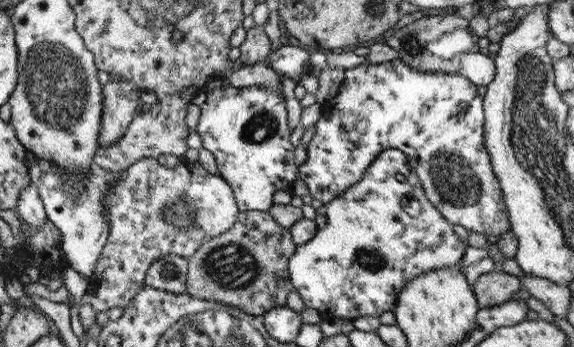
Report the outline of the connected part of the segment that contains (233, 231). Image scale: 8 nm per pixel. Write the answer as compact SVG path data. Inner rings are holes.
M239 211L234 224L226 232L222 232L222 235L214 236L214 239L202 244L187 259L185 293L192 298L214 301L242 309L254 316L261 315L272 307L286 305L286 295L293 290L287 264L295 248L288 229L282 228L276 223L268 211Z

